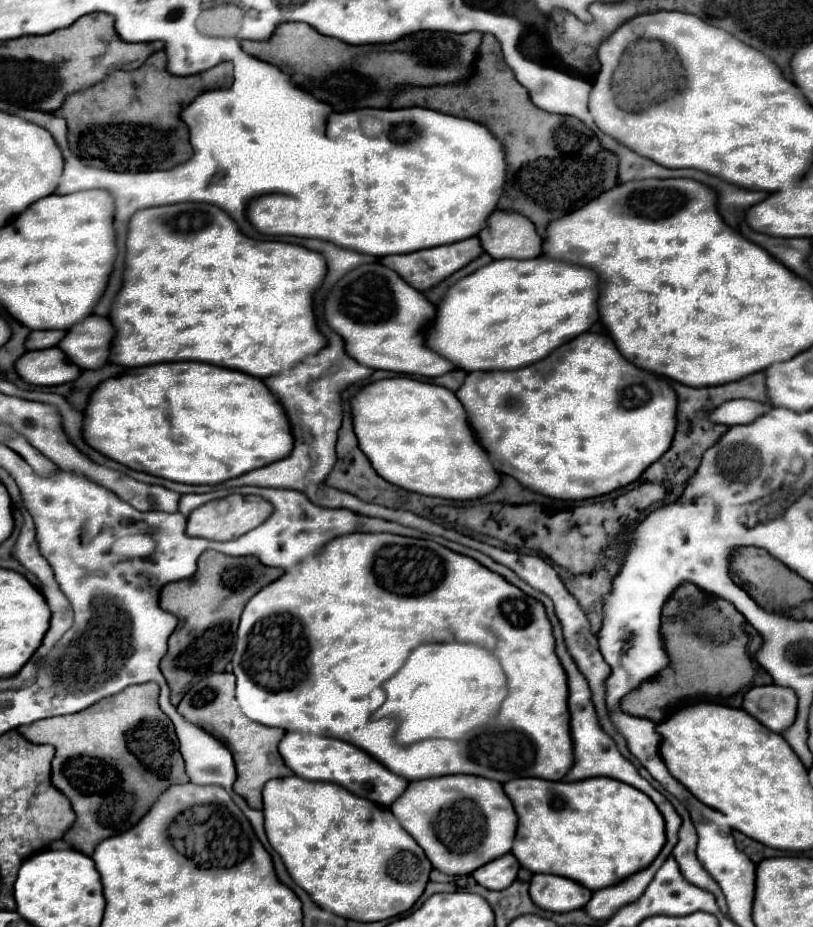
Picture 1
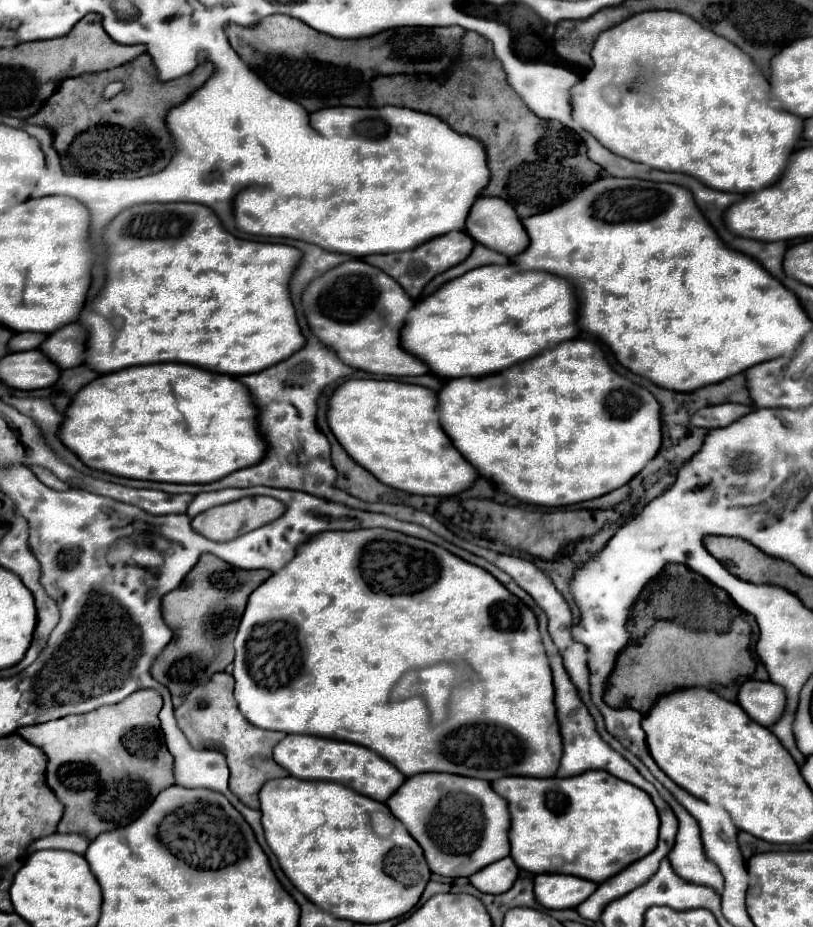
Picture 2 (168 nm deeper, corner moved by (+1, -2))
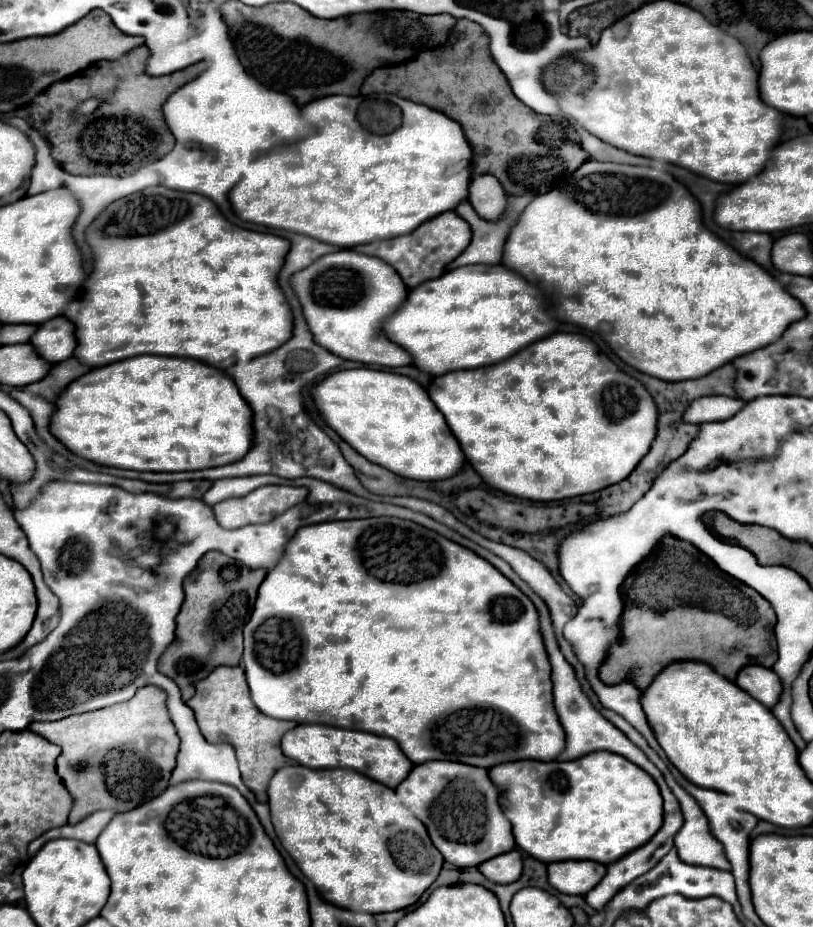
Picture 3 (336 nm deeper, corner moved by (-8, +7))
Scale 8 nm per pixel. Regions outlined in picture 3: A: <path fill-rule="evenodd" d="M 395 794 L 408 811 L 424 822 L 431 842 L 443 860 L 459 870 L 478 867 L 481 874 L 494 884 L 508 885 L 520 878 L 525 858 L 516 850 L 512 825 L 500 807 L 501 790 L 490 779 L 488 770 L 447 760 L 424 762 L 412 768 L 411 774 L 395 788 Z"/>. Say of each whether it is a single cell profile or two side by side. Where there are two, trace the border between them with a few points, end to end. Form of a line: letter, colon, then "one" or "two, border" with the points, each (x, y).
A: two, border (515, 849), (496, 854), (482, 861), (477, 866)

